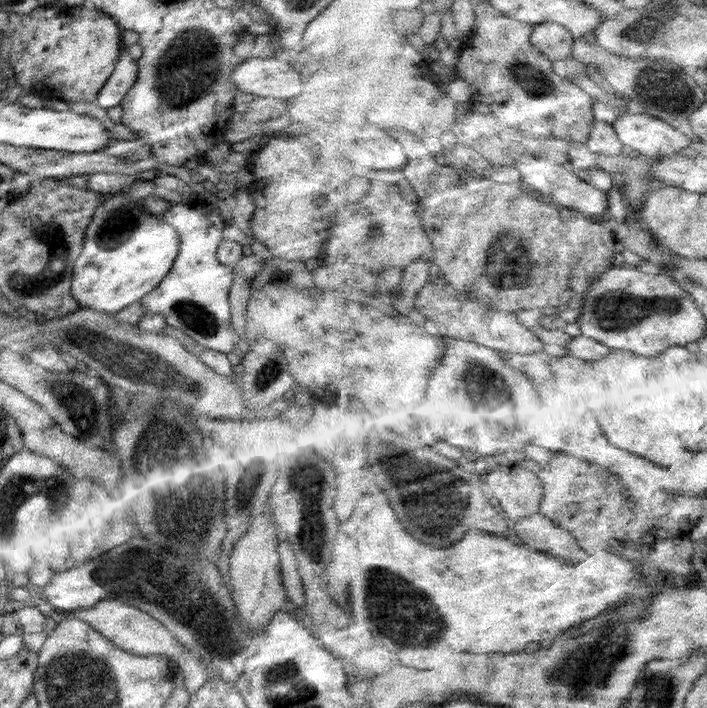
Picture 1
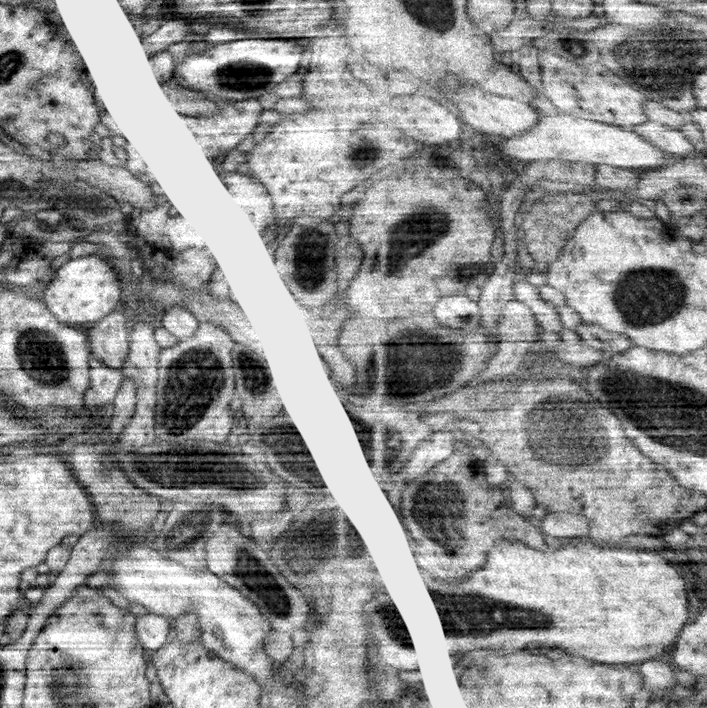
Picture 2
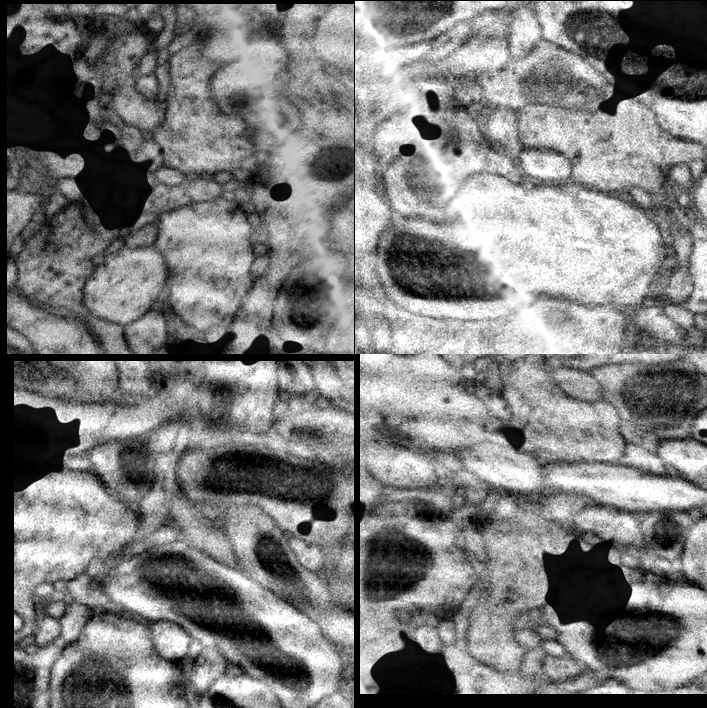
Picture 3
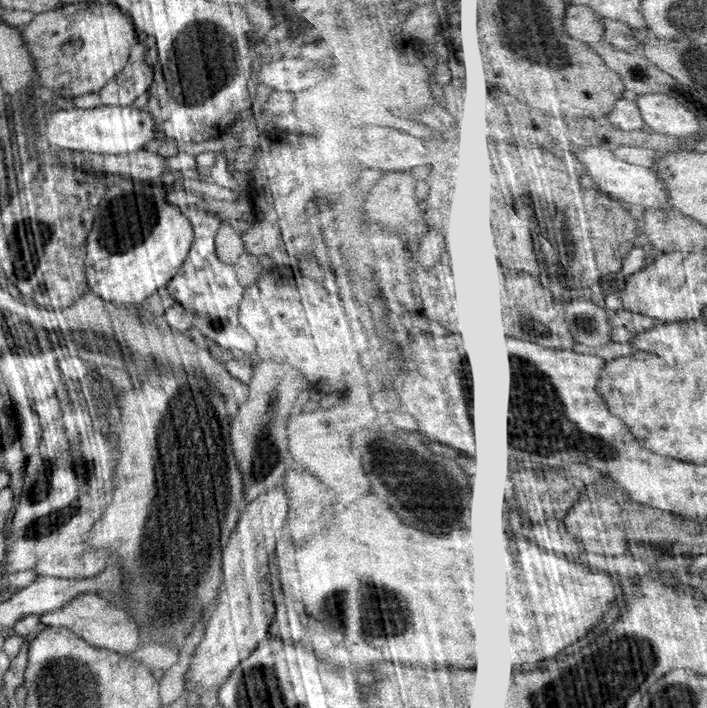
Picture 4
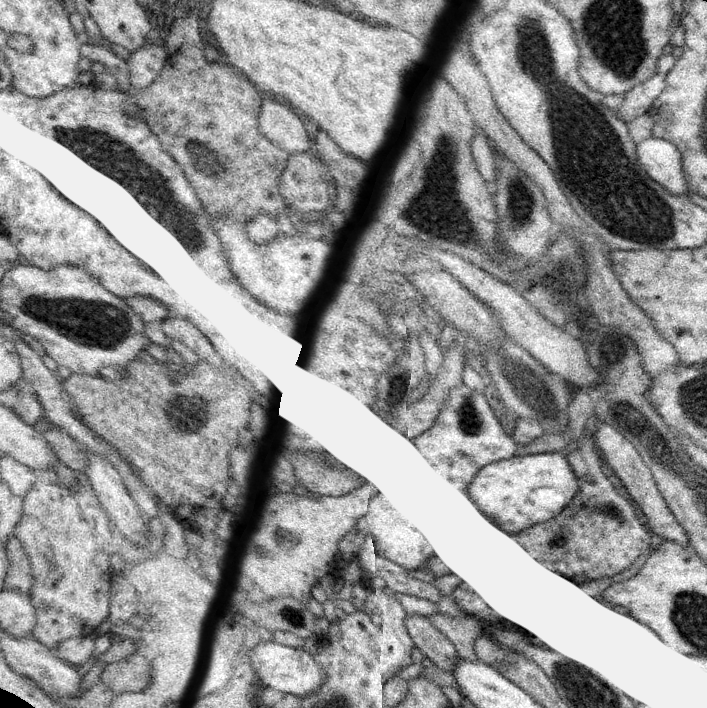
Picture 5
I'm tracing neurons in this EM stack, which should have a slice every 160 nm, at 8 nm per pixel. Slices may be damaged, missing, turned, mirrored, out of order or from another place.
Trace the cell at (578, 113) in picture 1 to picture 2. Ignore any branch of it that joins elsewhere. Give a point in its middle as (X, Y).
(595, 92)

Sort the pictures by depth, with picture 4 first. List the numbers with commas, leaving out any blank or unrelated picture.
4, 1, 5, 3, 2

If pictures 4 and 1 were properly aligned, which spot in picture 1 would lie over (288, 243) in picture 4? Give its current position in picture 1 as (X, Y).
(286, 245)

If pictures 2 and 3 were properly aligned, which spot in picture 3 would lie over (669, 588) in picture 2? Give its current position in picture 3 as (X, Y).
(652, 232)

